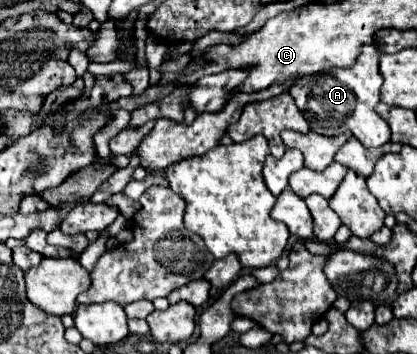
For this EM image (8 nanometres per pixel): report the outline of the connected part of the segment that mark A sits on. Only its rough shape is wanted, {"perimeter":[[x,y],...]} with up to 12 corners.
{"perimeter":[[374,44],[288,90],[312,132],[390,140]]}

